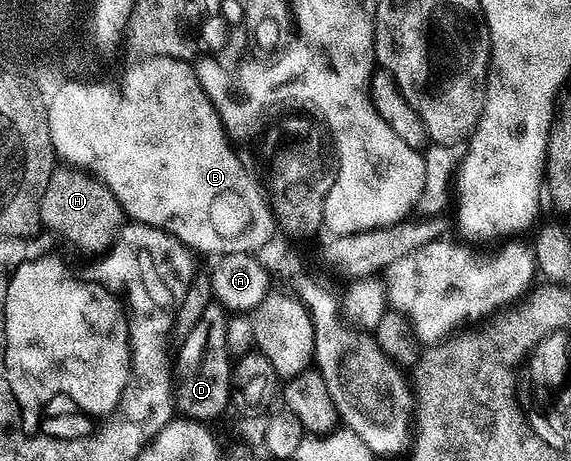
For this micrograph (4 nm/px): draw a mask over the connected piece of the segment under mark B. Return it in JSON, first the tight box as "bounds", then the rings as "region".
{"bounds":[49,54,275,248],"region":[[[170,54],[168,56],[146,56],[136,61],[134,68],[129,68],[121,76],[121,85],[112,88],[108,82],[101,82],[95,90],[79,90],[77,84],[72,84],[69,89],[55,93],[53,99],[54,113],[49,123],[49,133],[53,143],[53,151],[58,157],[63,156],[68,165],[82,170],[88,170],[98,180],[102,180],[115,194],[122,213],[130,221],[139,224],[150,224],[152,228],[161,228],[169,232],[176,240],[190,242],[189,240],[249,240],[248,247],[261,248],[275,233],[275,219],[266,194],[261,184],[253,180],[243,168],[236,148],[231,143],[231,138],[225,132],[223,122],[211,106],[203,86],[199,82],[194,65],[184,64],[181,58]]]}

